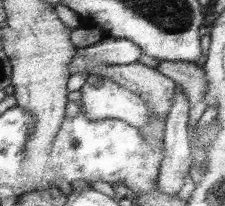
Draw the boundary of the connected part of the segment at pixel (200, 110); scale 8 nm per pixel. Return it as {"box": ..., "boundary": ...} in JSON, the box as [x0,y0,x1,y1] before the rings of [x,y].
{"box":[155,61,208,153],"boundary":[[[161,61],[155,70],[161,72],[167,78],[171,78],[176,85],[182,88],[185,92],[187,98],[189,99],[190,109],[189,109],[189,128],[187,133],[190,136],[190,147],[191,153],[195,153],[200,150],[200,144],[198,144],[198,136],[196,136],[194,126],[197,124],[199,118],[208,109],[208,102],[206,101],[206,93],[208,92],[207,78],[205,78],[205,70],[203,65],[194,62],[177,62],[177,61]]]}

